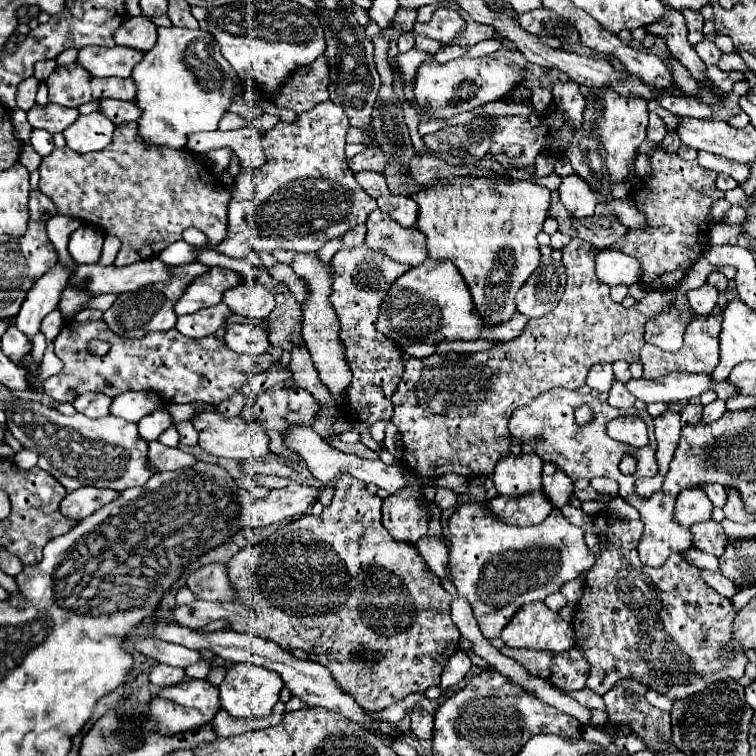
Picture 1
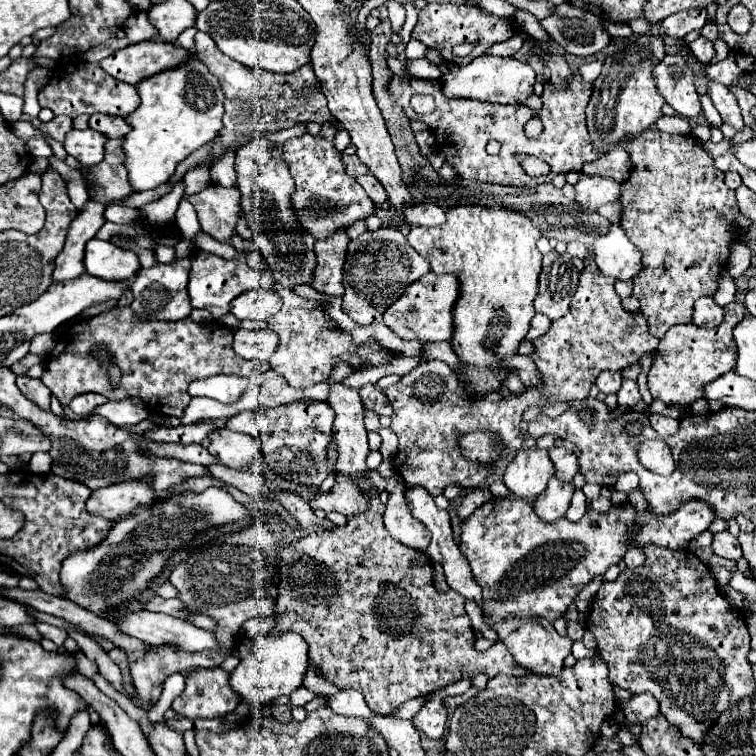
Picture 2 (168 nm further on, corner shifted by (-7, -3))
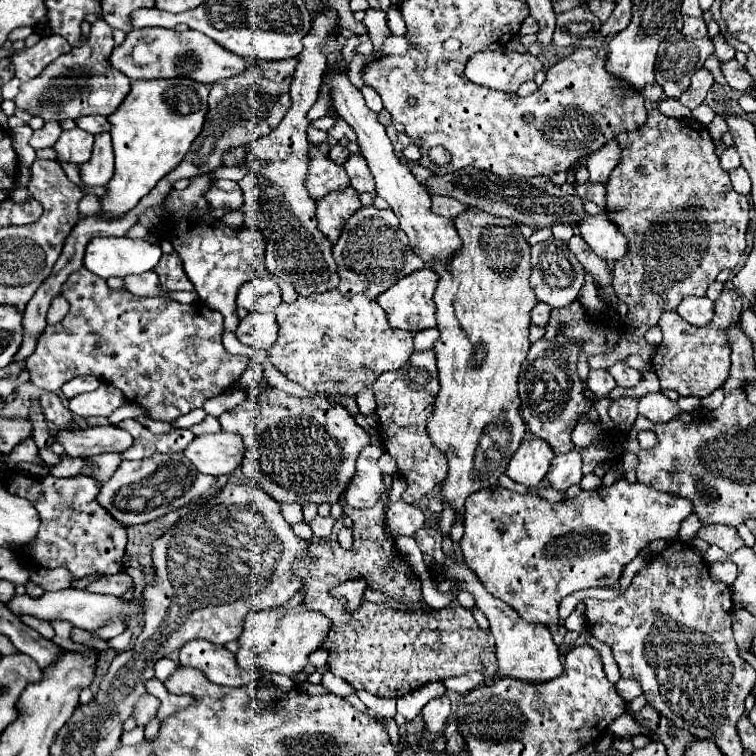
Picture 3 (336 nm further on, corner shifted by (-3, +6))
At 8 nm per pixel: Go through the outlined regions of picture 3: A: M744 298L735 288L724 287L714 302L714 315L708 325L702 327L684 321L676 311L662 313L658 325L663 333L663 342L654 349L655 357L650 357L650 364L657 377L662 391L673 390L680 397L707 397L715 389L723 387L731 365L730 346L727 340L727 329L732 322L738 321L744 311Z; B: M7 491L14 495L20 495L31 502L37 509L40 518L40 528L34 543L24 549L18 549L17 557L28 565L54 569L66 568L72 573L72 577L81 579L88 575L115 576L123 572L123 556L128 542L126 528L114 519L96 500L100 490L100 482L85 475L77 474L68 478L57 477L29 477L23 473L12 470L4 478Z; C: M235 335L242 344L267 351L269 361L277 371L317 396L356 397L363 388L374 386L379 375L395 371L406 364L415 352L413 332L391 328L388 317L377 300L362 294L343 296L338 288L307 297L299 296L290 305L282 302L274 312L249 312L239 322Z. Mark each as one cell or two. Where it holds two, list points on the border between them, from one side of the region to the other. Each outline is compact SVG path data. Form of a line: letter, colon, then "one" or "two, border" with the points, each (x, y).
A: one
B: one
C: two, border (274, 311), (275, 320), (278, 325), (277, 337), (267, 351)

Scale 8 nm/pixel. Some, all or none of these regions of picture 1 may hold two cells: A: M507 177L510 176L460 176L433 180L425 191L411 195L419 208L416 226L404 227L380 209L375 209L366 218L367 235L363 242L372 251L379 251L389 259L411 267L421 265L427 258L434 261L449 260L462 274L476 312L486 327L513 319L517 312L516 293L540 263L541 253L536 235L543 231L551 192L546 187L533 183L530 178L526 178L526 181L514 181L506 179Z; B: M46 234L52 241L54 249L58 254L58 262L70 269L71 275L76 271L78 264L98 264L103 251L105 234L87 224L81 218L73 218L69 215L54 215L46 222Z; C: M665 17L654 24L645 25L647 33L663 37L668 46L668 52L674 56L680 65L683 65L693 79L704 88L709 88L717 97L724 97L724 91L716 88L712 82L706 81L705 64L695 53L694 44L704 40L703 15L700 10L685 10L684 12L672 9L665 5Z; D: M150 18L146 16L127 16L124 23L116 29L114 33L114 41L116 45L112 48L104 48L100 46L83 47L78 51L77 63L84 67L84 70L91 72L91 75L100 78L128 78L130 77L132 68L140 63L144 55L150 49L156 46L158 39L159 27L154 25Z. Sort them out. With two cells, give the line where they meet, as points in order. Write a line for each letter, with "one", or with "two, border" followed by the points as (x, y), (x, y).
A: two, border (415, 227), (424, 236), (427, 257)
B: two, border (85, 223), (68, 237), (66, 246), (71, 258), (77, 264)
C: two, border (682, 12), (681, 15), (687, 30), (686, 37), (692, 46)
D: two, border (116, 45), (130, 46), (145, 53)

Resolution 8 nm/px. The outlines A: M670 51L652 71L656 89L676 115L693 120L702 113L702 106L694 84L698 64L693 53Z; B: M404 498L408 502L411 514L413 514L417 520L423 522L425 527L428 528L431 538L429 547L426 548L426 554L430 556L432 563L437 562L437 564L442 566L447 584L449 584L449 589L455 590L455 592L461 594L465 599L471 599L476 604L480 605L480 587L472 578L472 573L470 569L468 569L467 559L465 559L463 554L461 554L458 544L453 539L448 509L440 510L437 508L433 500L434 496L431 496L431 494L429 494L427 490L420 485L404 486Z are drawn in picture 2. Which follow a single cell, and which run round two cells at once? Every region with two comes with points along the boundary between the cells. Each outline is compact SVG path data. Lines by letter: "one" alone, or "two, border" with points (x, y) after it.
A: one
B: one

